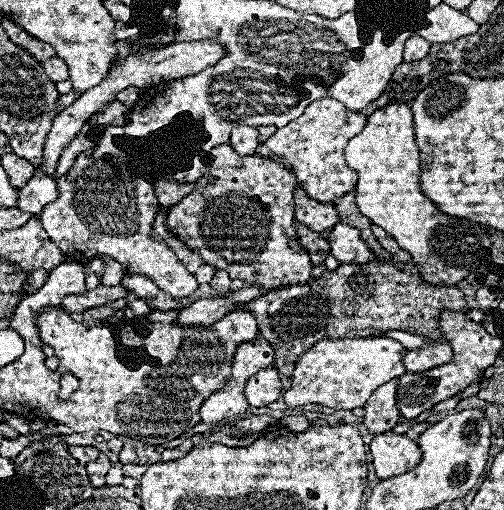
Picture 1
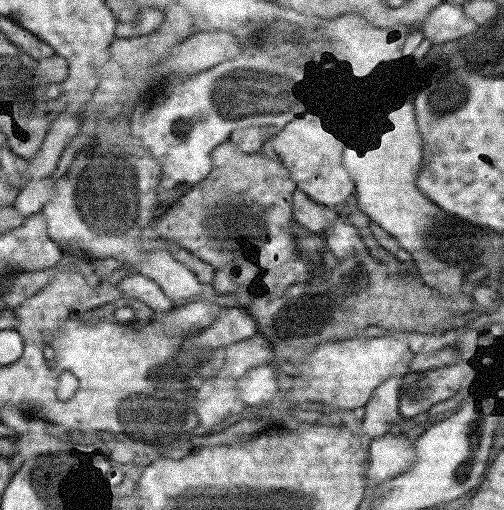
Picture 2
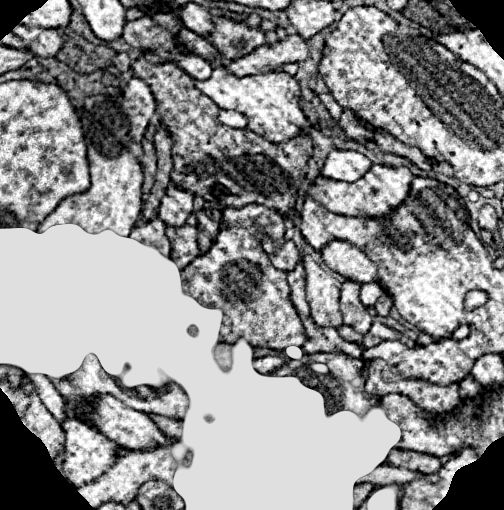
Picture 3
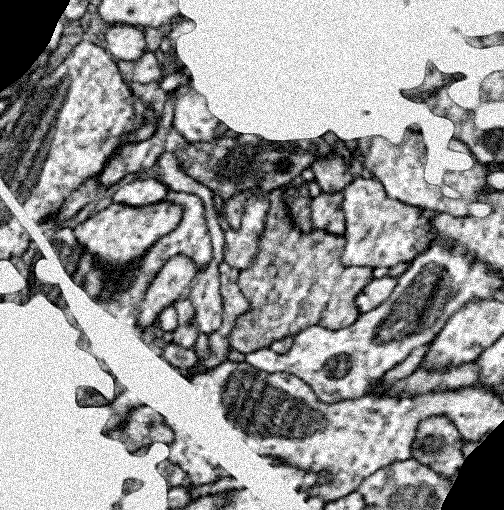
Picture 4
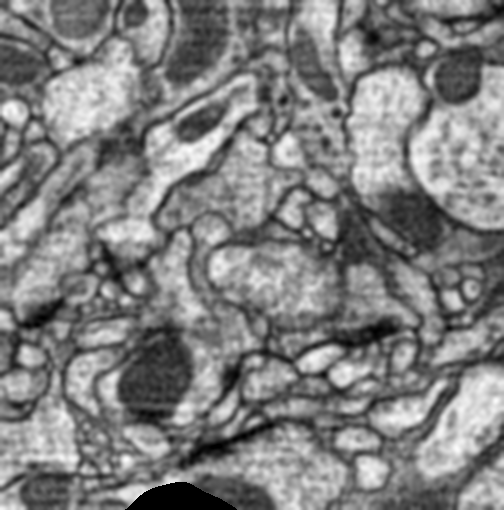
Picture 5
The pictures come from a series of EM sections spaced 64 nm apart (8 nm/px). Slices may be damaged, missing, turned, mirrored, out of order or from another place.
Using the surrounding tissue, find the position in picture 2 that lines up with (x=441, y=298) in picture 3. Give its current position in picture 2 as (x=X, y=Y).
(x=91, y=362)

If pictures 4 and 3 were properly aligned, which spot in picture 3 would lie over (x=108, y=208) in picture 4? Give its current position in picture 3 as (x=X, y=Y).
(x=381, y=172)

